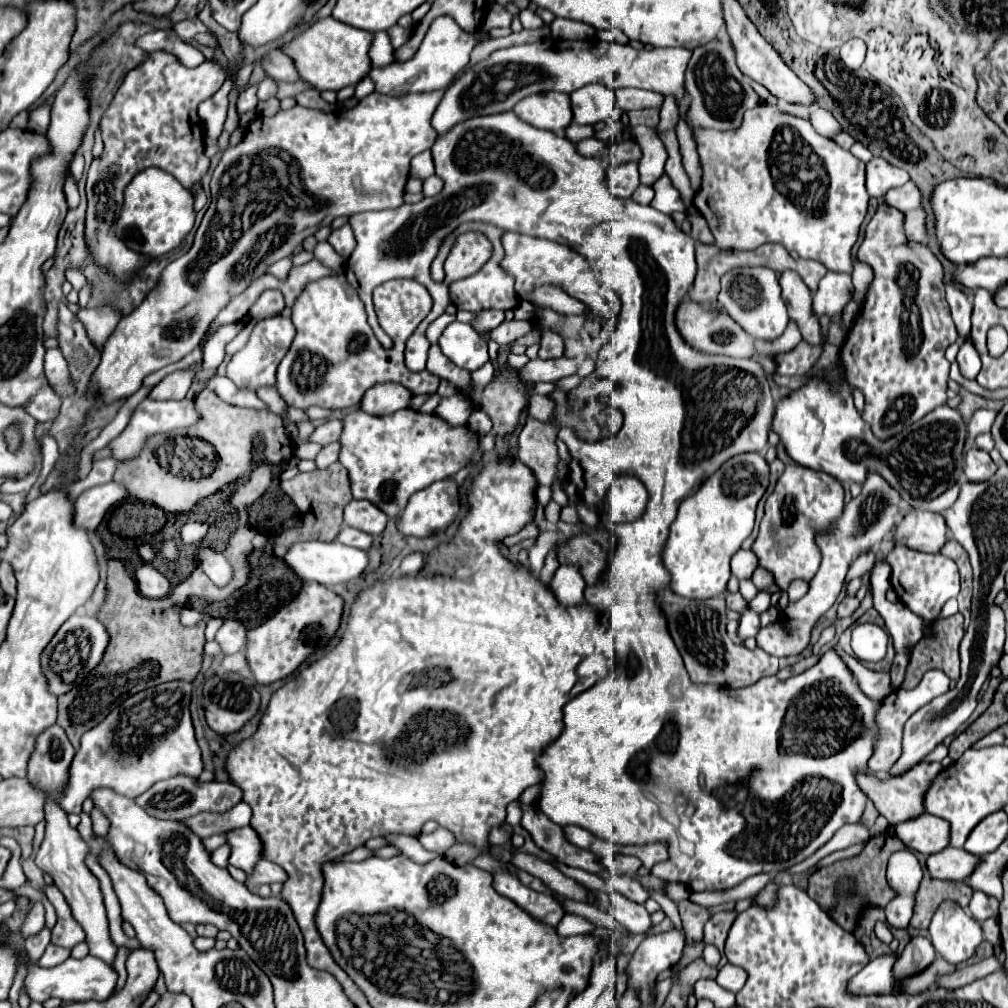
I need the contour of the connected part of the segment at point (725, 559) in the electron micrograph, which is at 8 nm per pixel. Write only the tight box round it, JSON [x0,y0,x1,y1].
[662,454,768,600]

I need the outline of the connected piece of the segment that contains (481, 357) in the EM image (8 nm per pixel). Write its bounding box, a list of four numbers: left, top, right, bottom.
[438,320,488,372]

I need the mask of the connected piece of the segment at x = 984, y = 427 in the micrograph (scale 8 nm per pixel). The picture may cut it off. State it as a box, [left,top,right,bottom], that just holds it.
[964,410,996,454]

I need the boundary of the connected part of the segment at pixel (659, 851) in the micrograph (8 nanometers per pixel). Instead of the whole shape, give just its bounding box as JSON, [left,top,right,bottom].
[616,842,668,868]

